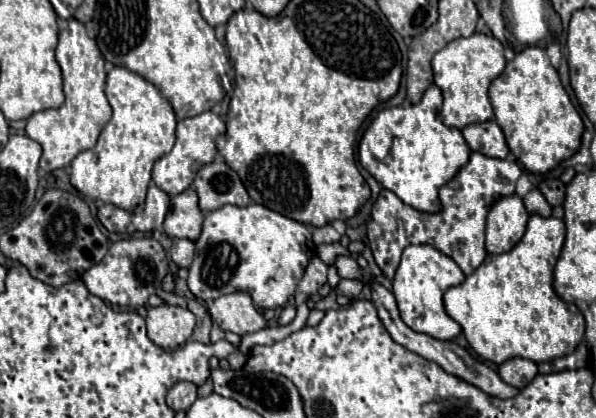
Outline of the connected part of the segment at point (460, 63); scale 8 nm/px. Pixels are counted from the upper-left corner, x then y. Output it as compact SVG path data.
M473 34L469 38L459 38L449 42L433 56L433 82L443 90L443 122L445 126L465 128L475 122L493 120L493 108L487 96L489 84L503 72L505 56L503 44L485 34Z

